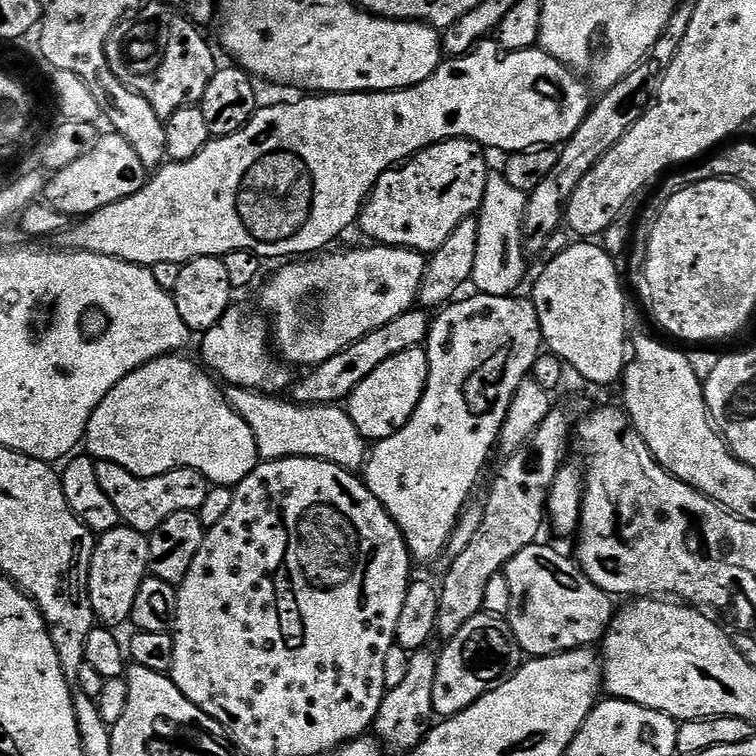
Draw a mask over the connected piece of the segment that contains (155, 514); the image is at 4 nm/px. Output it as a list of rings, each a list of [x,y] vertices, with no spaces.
[[[109,460],[96,461],[98,486],[102,486],[102,494],[114,502],[114,510],[118,510],[121,521],[127,527],[145,534],[151,534],[170,518],[170,514],[179,512],[199,513],[202,502],[206,502],[209,482],[198,470],[175,468],[166,474],[157,476],[132,476],[122,466]]]

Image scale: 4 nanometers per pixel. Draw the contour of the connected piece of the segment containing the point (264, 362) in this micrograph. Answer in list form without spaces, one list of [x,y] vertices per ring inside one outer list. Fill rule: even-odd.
[[[229,306],[224,317],[209,332],[203,333],[201,340],[204,341],[200,344],[200,352],[204,355],[203,367],[219,377],[225,385],[234,388],[252,388],[265,394],[283,393],[280,391],[284,387],[285,391],[293,383],[294,376],[288,373],[289,365],[277,359],[270,347],[270,328],[265,317],[251,316],[236,307]]]

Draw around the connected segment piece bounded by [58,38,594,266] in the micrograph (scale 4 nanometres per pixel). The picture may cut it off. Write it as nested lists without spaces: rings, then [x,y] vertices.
[[[489,38],[480,41],[467,56],[458,56],[445,59],[438,66],[438,70],[426,82],[418,82],[418,86],[399,88],[396,92],[334,92],[331,94],[312,94],[308,100],[300,100],[297,104],[272,104],[269,108],[261,107],[252,115],[248,125],[229,136],[218,136],[209,140],[208,145],[194,158],[168,162],[155,173],[156,176],[149,179],[138,190],[138,194],[130,194],[130,198],[122,198],[118,202],[108,204],[105,208],[91,212],[88,216],[79,219],[76,223],[59,233],[59,247],[74,252],[89,252],[90,254],[102,254],[113,256],[119,260],[125,260],[131,264],[143,264],[151,266],[160,262],[172,262],[181,266],[189,260],[197,260],[203,256],[219,256],[246,250],[254,252],[261,258],[267,256],[288,256],[284,258],[304,258],[309,254],[320,254],[329,247],[331,240],[336,240],[348,227],[355,225],[360,219],[360,212],[364,208],[372,187],[378,182],[378,178],[390,168],[403,165],[405,161],[421,152],[424,148],[434,146],[443,140],[473,140],[485,150],[497,148],[503,154],[513,152],[525,152],[527,148],[546,148],[560,146],[567,141],[589,114],[589,109],[594,104],[593,97],[588,97],[590,88],[587,83],[567,64],[560,64],[550,53],[537,46],[518,50],[517,52],[505,52],[495,39]]]

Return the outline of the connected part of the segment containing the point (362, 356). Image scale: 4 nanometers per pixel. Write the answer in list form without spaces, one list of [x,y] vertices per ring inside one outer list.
[[[409,310],[396,316],[392,320],[387,320],[378,330],[366,334],[361,340],[355,340],[350,346],[346,346],[338,354],[334,354],[326,362],[315,365],[312,372],[305,380],[297,379],[291,385],[291,399],[297,404],[331,404],[339,405],[347,401],[348,396],[366,378],[366,374],[378,370],[386,358],[394,354],[402,354],[402,350],[419,348],[427,341],[428,329],[430,327],[430,316],[427,311]]]

